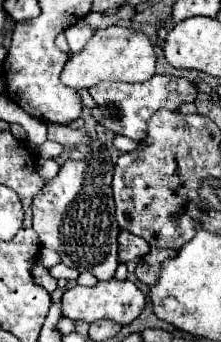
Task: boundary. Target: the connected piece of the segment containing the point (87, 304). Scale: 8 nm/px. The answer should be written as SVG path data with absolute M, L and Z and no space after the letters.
M116 277L108 281L98 281L94 287L82 287L74 285L72 289L66 289L62 295L62 309L64 317L76 319L76 321L98 321L98 319L112 319L120 325L132 323L140 311L146 305L146 295L128 279L120 281Z

